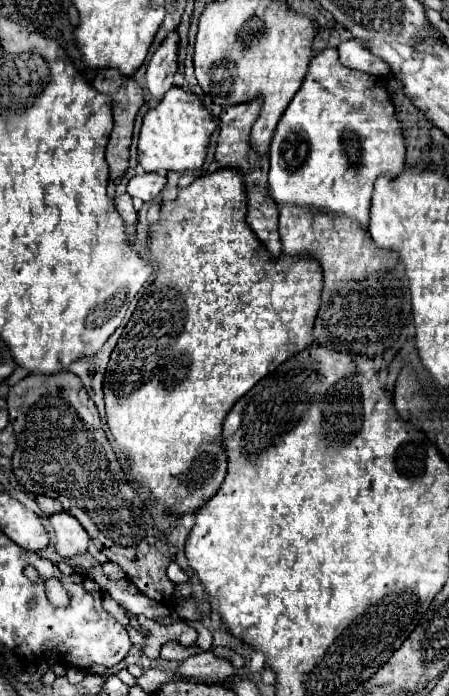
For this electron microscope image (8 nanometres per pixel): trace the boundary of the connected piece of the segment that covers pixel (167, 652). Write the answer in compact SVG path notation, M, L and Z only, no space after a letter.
M167 642L163 648L161 648L161 658L165 660L187 660L191 656L195 656L199 652L197 644L191 644L191 646L181 646L177 642Z

